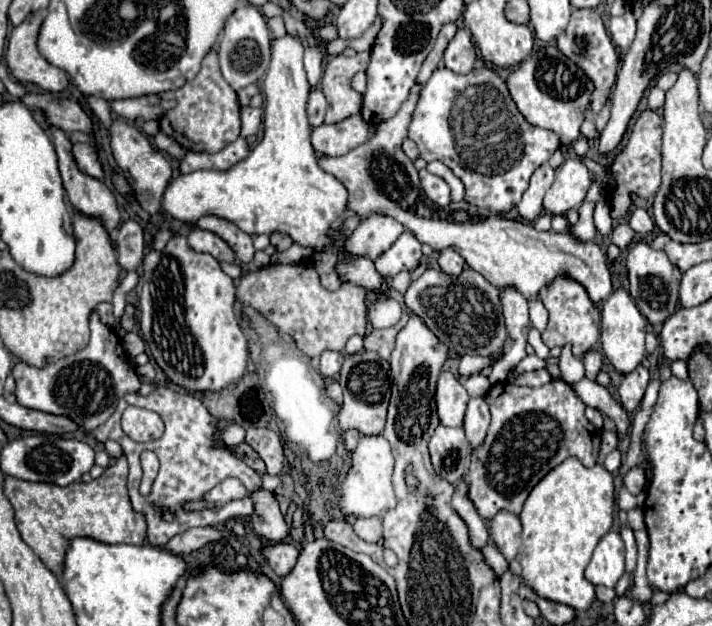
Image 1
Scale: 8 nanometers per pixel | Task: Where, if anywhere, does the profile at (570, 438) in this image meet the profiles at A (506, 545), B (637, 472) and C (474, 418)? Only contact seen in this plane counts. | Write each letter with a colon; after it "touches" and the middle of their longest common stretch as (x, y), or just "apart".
A: touches (504, 509)
B: apart
C: touches (488, 425)

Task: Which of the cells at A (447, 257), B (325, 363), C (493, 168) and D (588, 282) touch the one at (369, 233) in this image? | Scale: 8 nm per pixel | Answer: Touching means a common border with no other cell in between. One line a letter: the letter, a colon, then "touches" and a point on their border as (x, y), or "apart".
A: apart
B: apart
C: apart
D: touches (387, 215)

